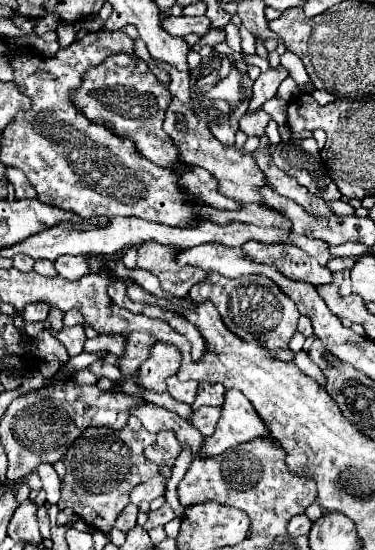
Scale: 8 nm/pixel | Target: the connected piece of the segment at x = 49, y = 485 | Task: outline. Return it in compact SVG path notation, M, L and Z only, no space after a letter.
M38 465L36 467L36 473L38 477L42 479L44 483L44 491L46 491L46 501L50 505L56 505L58 499L60 499L60 477L56 475L54 467L52 465Z

